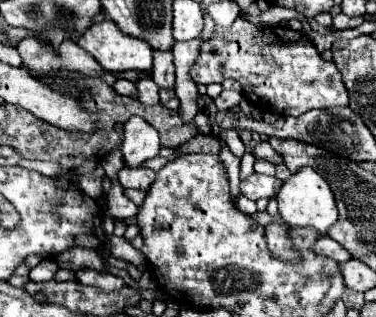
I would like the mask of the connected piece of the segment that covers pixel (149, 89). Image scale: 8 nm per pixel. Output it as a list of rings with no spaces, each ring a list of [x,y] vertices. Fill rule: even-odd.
[[[140,79],[136,83],[138,87],[138,99],[146,105],[156,105],[158,103],[158,85],[154,85],[152,79]]]

